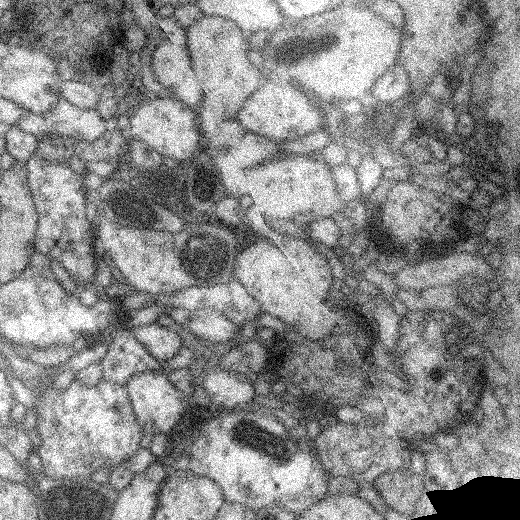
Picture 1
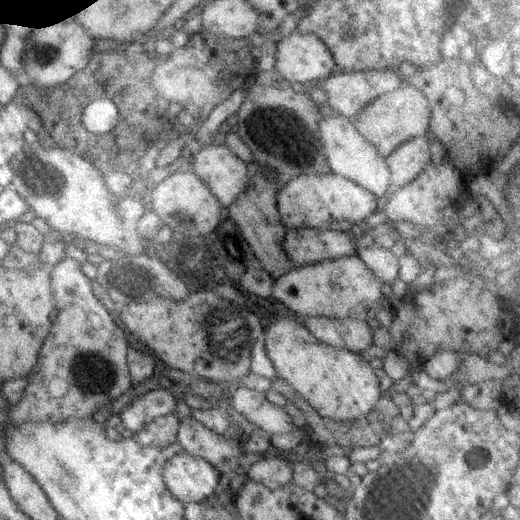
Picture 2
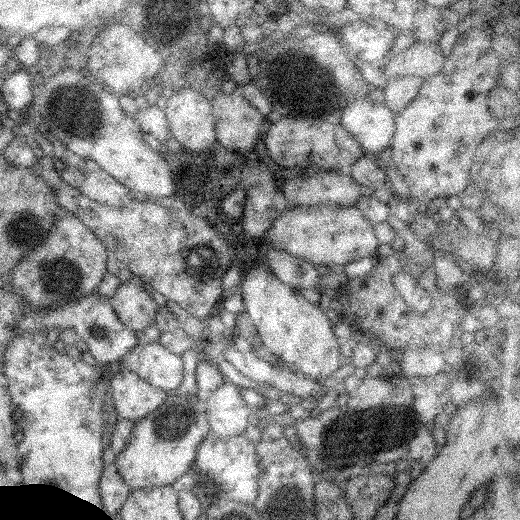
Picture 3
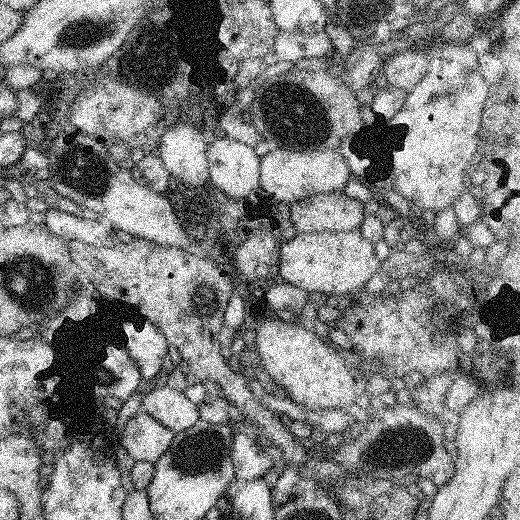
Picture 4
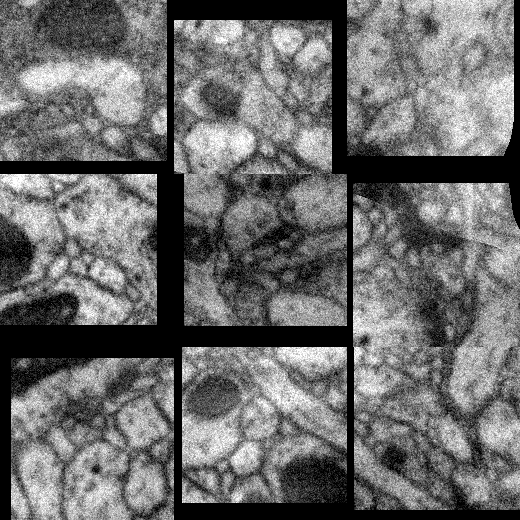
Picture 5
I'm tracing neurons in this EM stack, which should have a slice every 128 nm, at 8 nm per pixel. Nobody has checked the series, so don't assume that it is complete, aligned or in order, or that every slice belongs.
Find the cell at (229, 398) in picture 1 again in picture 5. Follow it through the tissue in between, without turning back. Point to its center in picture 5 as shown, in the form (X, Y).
(261, 421)

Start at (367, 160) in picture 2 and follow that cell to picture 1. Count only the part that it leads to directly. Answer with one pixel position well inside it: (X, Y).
(252, 13)

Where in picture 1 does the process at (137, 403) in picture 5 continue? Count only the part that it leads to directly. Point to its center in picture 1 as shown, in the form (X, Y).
(160, 406)

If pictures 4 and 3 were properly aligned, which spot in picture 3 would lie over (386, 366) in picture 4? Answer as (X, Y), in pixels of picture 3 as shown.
(376, 343)

